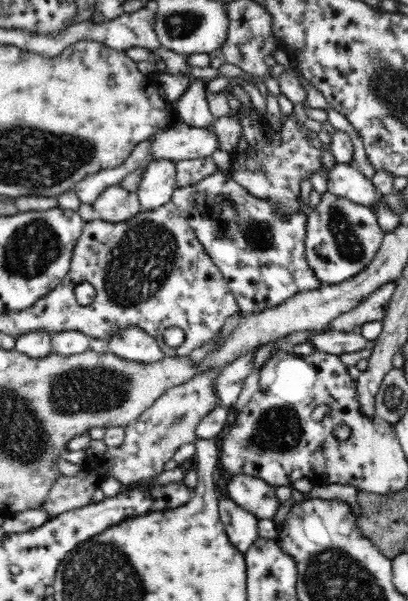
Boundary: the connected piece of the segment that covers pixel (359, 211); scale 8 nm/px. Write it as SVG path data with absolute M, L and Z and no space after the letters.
M328 191L320 195L320 200L306 215L306 256L317 278L323 285L335 285L355 277L373 261L377 255L384 233L379 229L376 215L367 207L353 203L351 200Z

